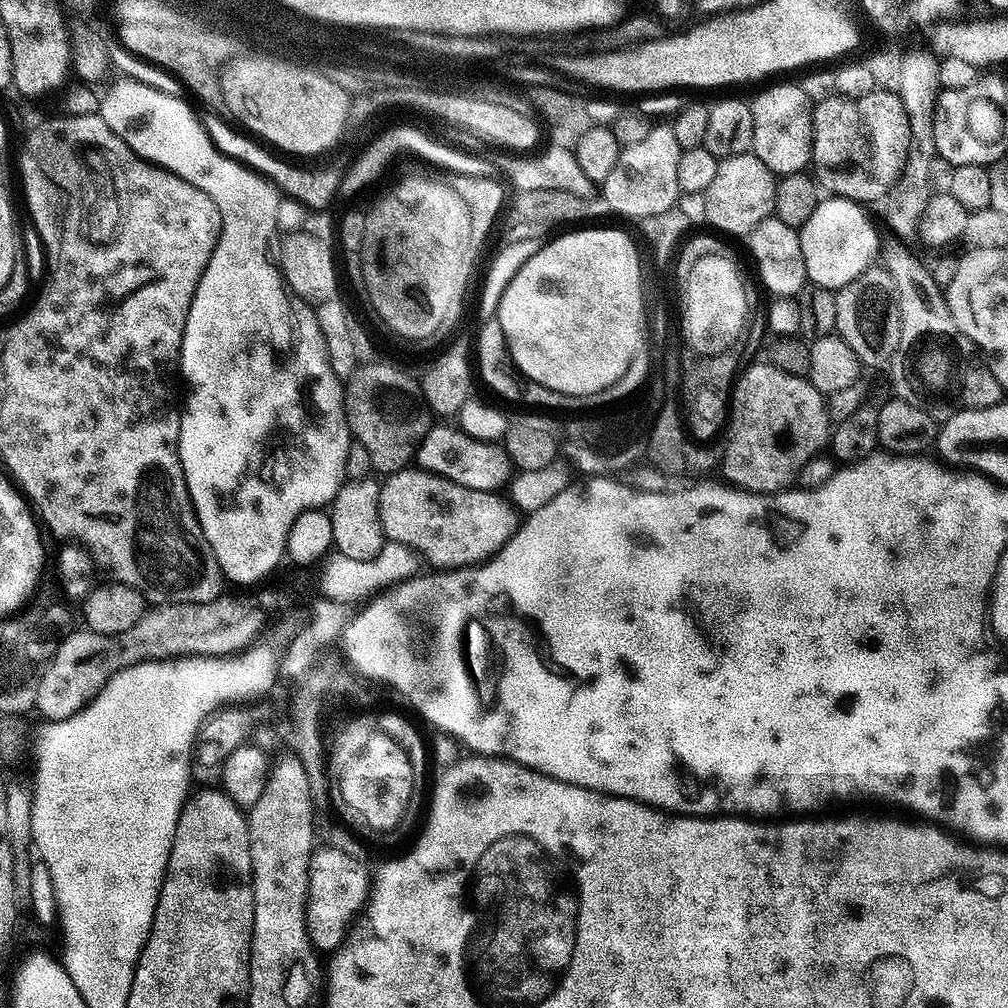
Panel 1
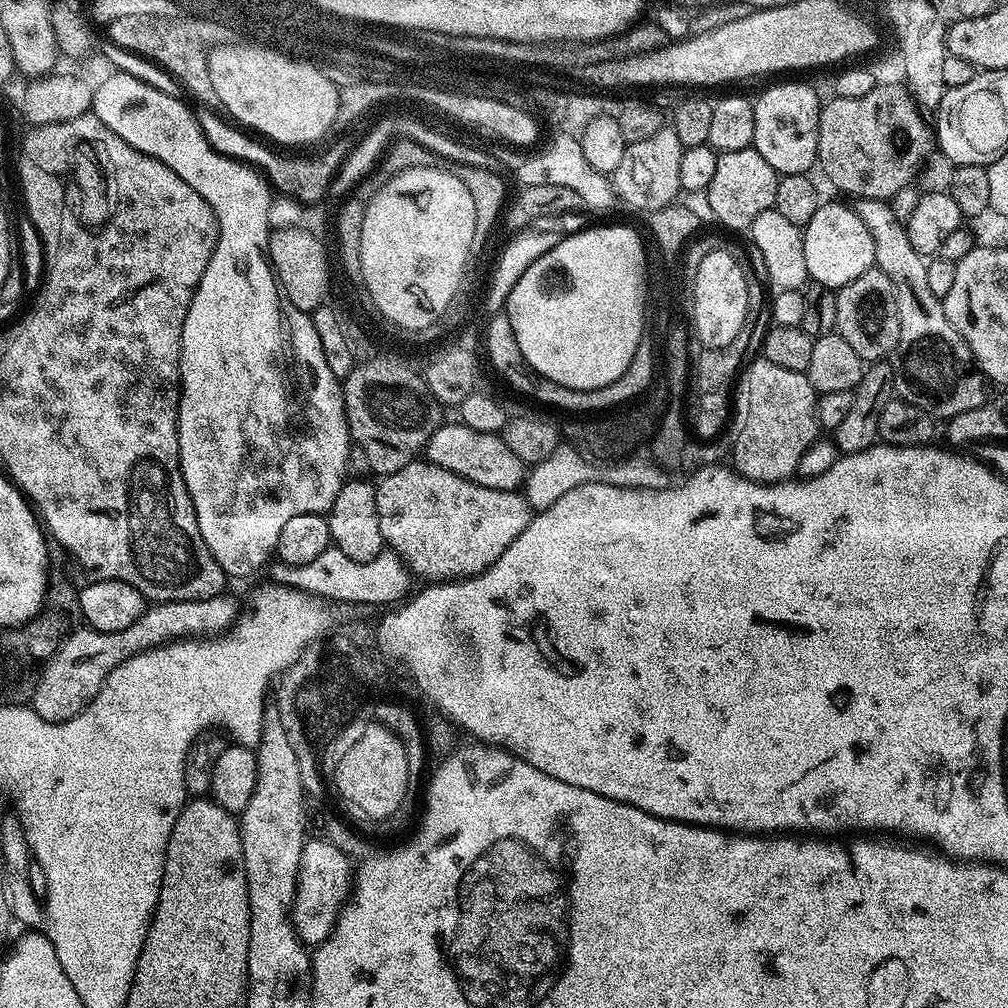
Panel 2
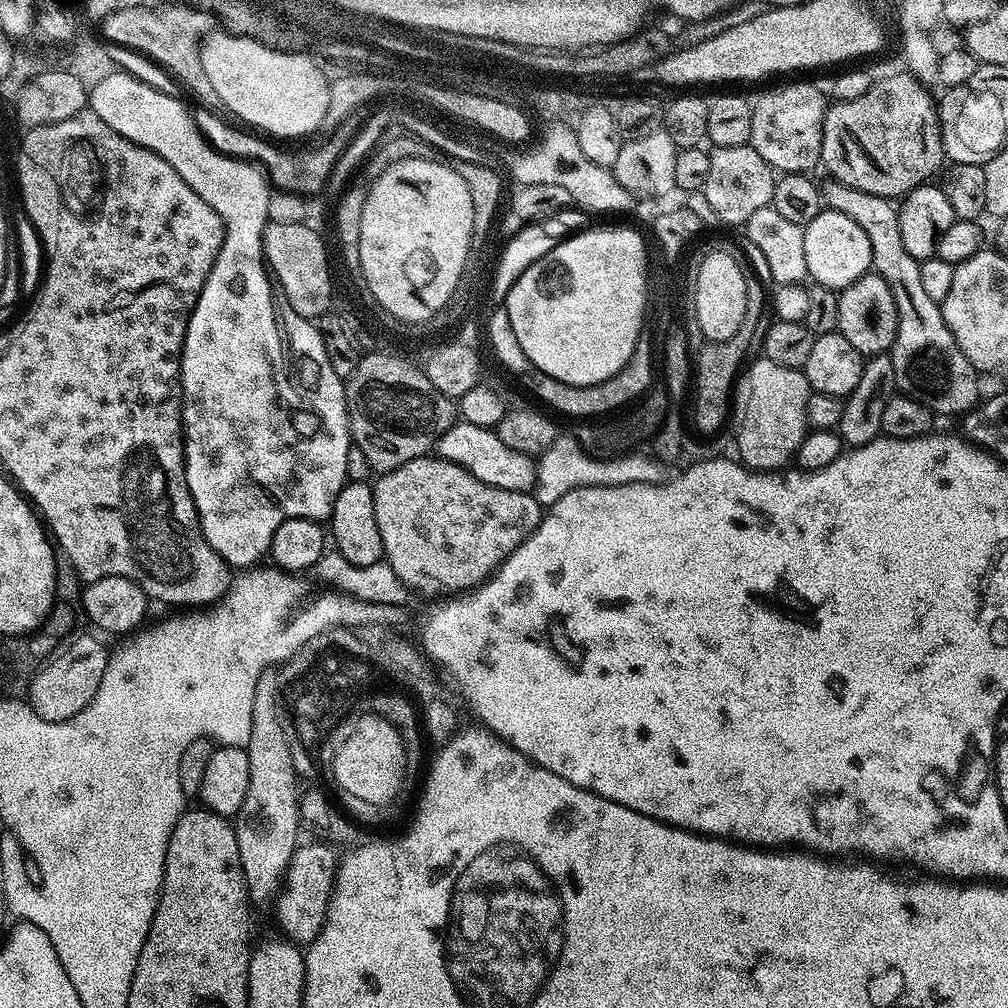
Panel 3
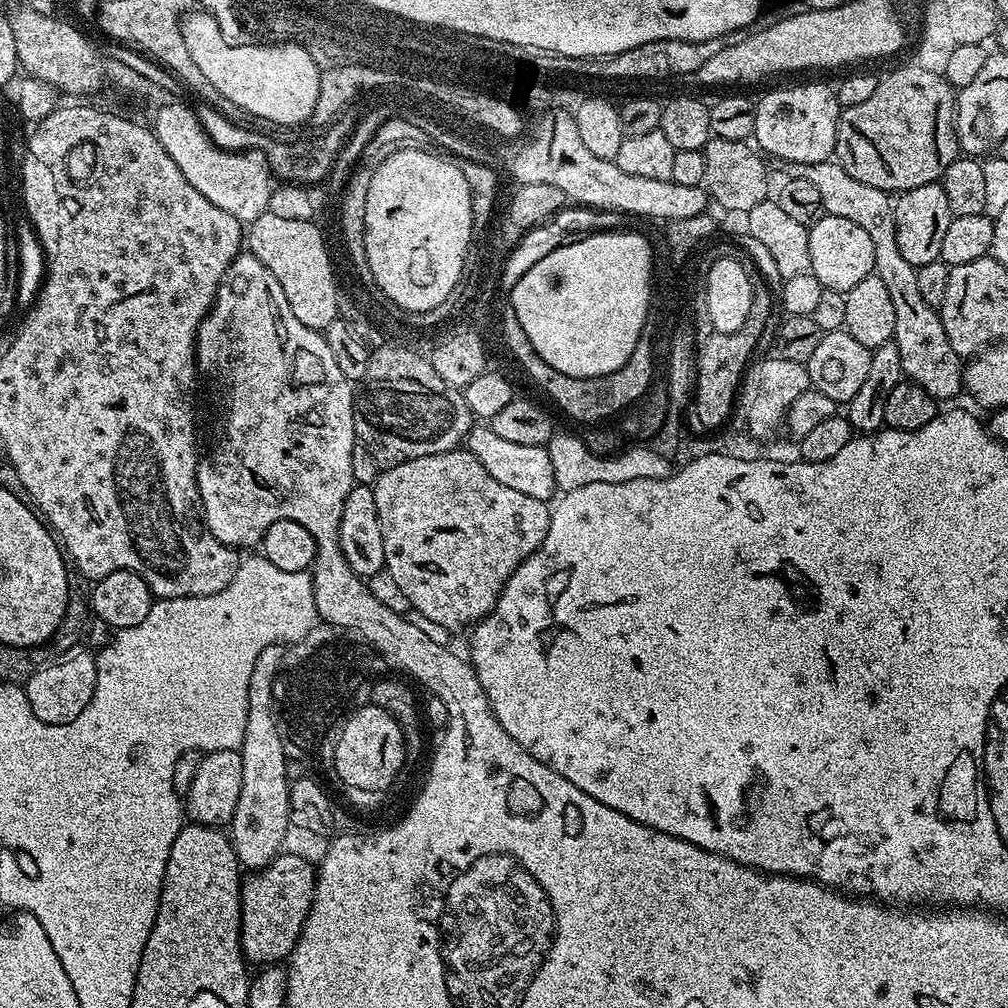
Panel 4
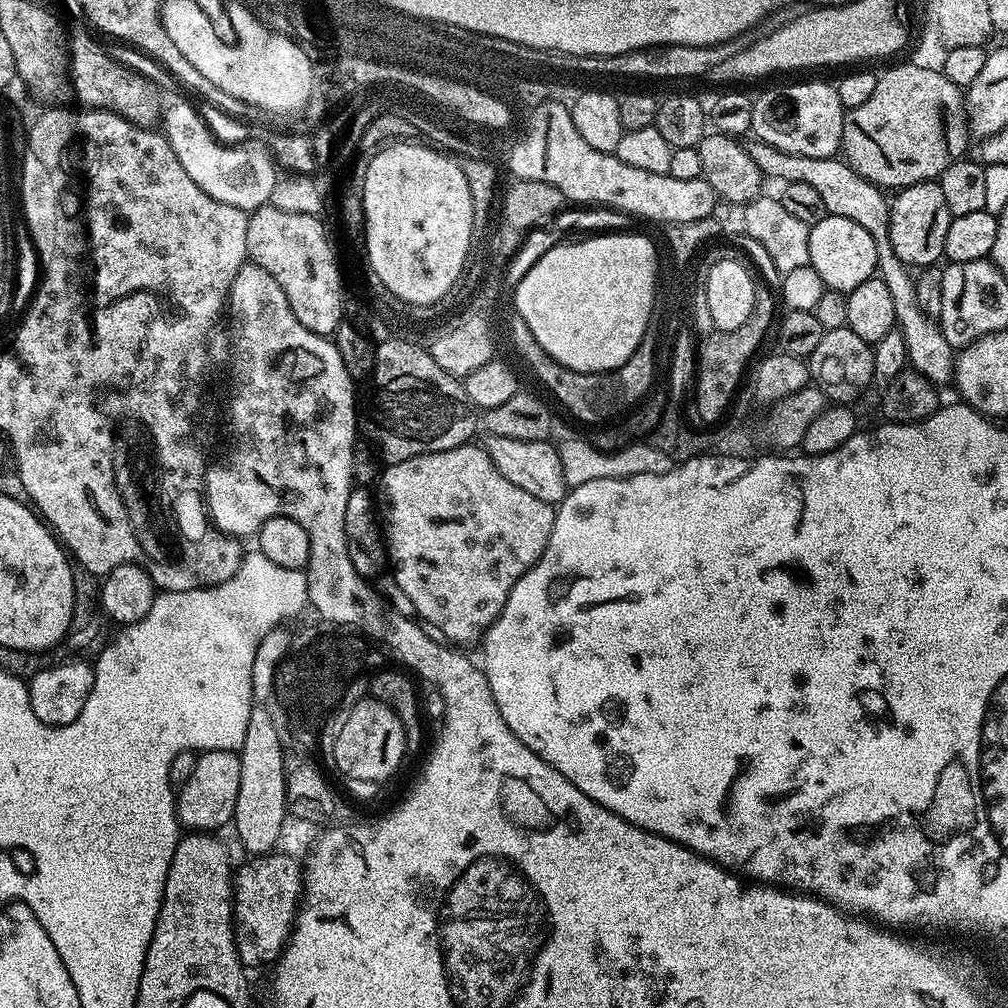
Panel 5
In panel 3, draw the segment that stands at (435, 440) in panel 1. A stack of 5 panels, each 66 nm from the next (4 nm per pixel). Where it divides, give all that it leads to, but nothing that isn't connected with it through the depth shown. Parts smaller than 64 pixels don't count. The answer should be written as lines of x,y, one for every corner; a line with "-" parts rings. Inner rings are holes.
457,422
446,434
440,436
435,451
439,459
449,460
462,466
467,472
472,472
474,478
490,486
515,492
532,492
536,487
537,461
518,450
510,450
510,446
505,446
502,438
498,438
498,434
493,429

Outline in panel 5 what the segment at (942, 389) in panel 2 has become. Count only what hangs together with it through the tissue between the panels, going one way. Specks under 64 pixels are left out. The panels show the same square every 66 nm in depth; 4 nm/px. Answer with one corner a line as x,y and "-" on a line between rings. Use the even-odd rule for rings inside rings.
755,138
746,144
748,154
754,166
769,181
780,180
784,184
790,182
806,182
813,190
822,194
822,202
826,202
829,216
850,218
874,238
876,258
878,261
878,275
882,282
890,289
894,298
894,310
899,329
906,338
909,365
915,371
921,372
931,384
943,386
954,376
954,349
948,345
946,338
940,333
939,325
932,323
920,308
916,297
916,286
913,277
908,277
909,269
894,254
894,246
890,246
890,200
877,185
871,184
866,178
854,171
847,160
836,156
826,158
806,158
802,154
790,154
778,150
778,146
770,146
770,142
762,142

